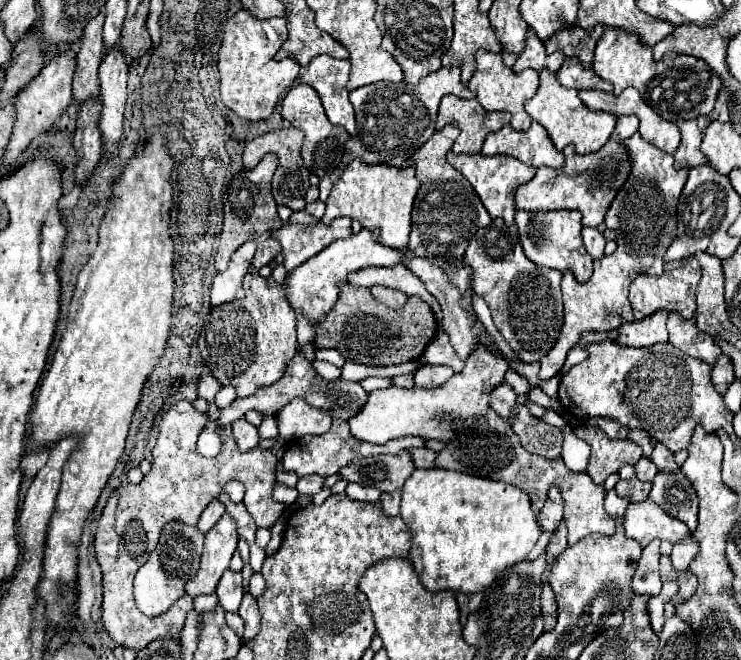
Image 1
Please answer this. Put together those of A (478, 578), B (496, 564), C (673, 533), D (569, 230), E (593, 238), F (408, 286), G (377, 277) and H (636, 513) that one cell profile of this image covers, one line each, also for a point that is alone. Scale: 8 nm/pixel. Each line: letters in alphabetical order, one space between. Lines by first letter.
A B
C H
D
E
F G

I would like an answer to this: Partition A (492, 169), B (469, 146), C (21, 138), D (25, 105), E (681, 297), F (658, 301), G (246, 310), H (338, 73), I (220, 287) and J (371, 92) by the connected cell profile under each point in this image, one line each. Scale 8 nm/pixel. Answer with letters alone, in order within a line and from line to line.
A
B
C D
E F
G
H
I
J

